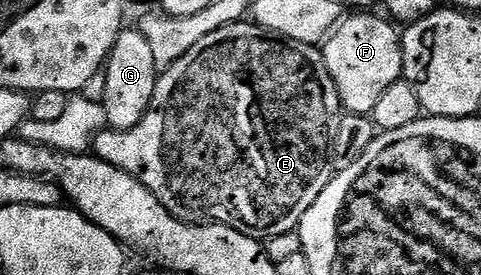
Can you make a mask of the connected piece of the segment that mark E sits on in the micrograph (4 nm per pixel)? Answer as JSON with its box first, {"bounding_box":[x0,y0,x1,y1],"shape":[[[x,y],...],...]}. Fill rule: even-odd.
{"bounding_box":[92,20,344,240],"shape":[[[241,20],[219,28],[218,31],[204,36],[182,59],[176,60],[161,71],[150,108],[146,115],[131,130],[107,128],[94,137],[92,153],[94,157],[120,168],[131,174],[144,188],[148,188],[172,212],[172,216],[183,220],[209,220],[225,226],[236,228],[248,236],[259,240],[278,238],[281,234],[293,235],[297,231],[300,220],[312,204],[316,204],[316,196],[328,188],[332,177],[332,155],[336,132],[340,128],[340,120],[344,111],[342,101],[336,92],[336,84],[324,64],[324,56],[318,46],[309,46],[292,41],[291,38],[275,36],[269,30],[259,26],[253,20]]]}

